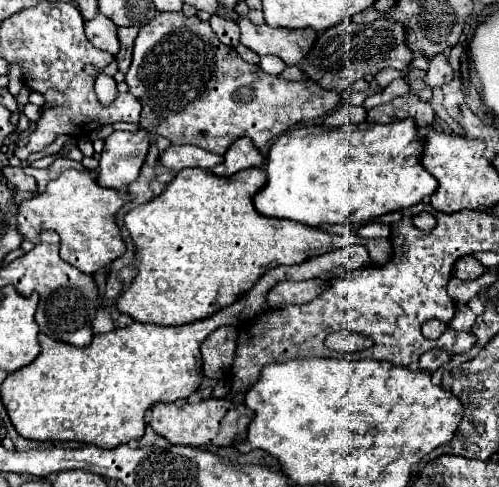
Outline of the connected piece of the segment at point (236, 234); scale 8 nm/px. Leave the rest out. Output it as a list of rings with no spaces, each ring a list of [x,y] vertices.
[[[185,168],[175,174],[175,178],[165,186],[165,192],[129,210],[123,216],[123,226],[129,230],[131,240],[137,248],[137,276],[133,278],[131,286],[117,298],[117,310],[129,314],[137,322],[149,322],[159,326],[181,326],[195,320],[203,320],[231,306],[243,292],[247,292],[257,282],[257,278],[265,270],[275,268],[279,264],[301,264],[305,262],[305,258],[309,258],[309,250],[319,246],[331,246],[333,242],[337,242],[339,248],[349,244],[365,244],[369,248],[371,262],[377,266],[387,264],[391,260],[393,250],[387,238],[361,240],[355,234],[327,234],[323,230],[309,228],[299,222],[261,216],[253,206],[253,194],[263,184],[263,168],[241,170],[229,178],[213,176],[209,170],[201,168]]]

